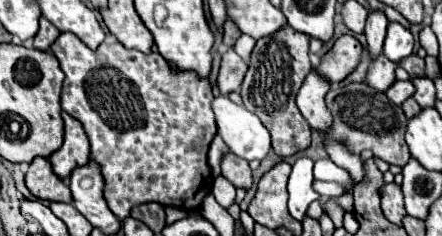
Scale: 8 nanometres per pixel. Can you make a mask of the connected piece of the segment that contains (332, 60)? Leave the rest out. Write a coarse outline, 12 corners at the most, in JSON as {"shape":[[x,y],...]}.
{"shape":[[342,35],[318,71],[344,79],[360,63],[364,47]]}

